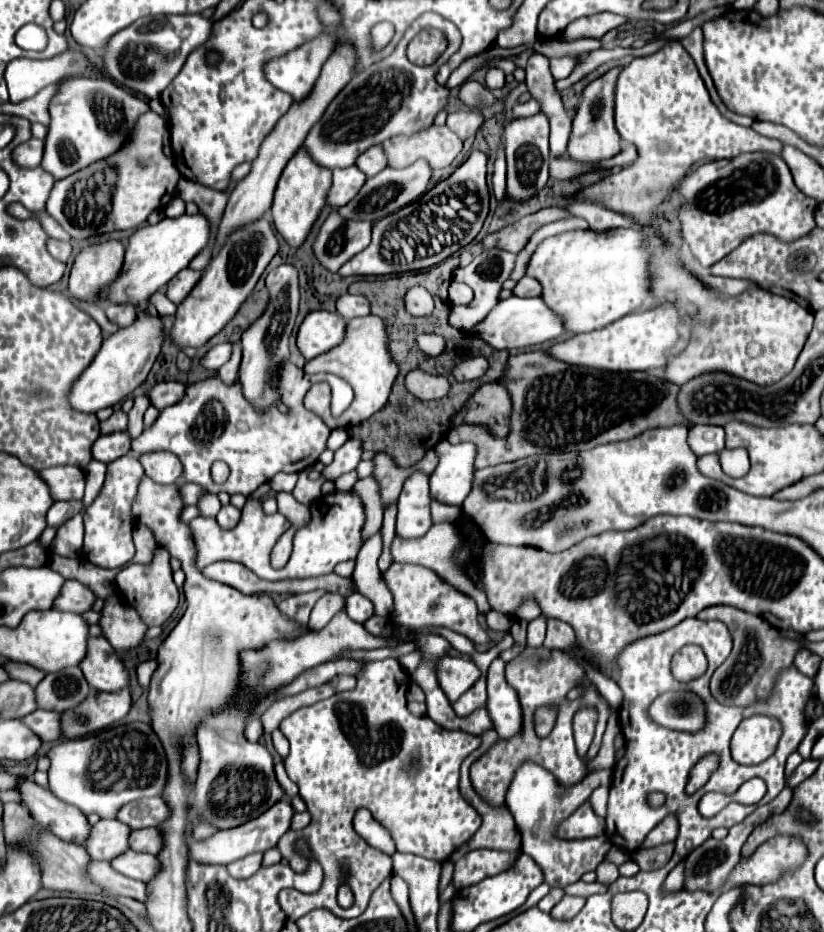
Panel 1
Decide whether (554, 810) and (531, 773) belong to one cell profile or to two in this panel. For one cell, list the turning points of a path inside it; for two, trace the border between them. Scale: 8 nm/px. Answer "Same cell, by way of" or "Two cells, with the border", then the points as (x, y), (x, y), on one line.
Same cell, by way of (543, 783)

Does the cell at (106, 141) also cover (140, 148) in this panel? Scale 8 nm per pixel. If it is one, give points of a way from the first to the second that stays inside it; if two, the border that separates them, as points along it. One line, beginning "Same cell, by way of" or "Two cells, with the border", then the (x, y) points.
Two cells, with the border (92, 165), (116, 155), (116, 152), (127, 147), (127, 143), (134, 138), (135, 127), (139, 120)

